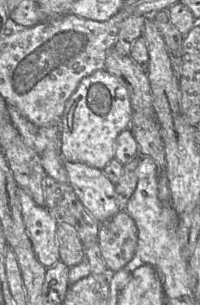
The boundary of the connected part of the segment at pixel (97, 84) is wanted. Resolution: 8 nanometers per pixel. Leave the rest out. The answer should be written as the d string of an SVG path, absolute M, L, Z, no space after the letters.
M98 70L81 79L78 87L66 102L64 113L60 119L60 152L63 160L85 163L103 170L114 158L116 139L119 133L130 128L132 113L127 88L108 71Z

